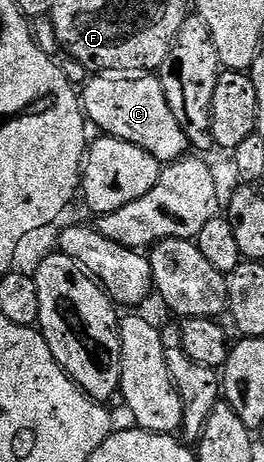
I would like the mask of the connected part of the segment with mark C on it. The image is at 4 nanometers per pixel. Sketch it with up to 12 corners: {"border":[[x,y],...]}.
{"border":[[93,76],[80,91],[102,135],[162,164],[190,149],[160,77]]}

